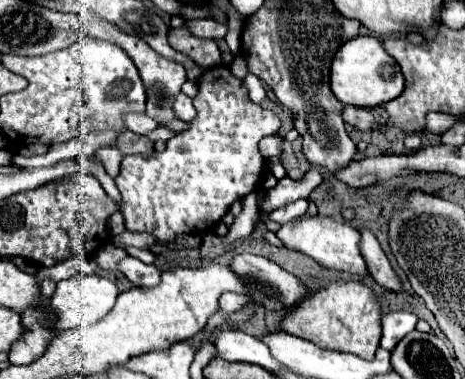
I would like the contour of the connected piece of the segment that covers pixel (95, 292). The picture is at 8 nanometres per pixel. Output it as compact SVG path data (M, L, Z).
M75 275L71 279L59 281L57 289L51 297L51 305L57 313L67 313L67 321L59 321L57 331L73 329L77 325L77 317L85 317L87 321L101 319L115 305L117 295L119 295L117 285L105 277L99 277L99 275Z

